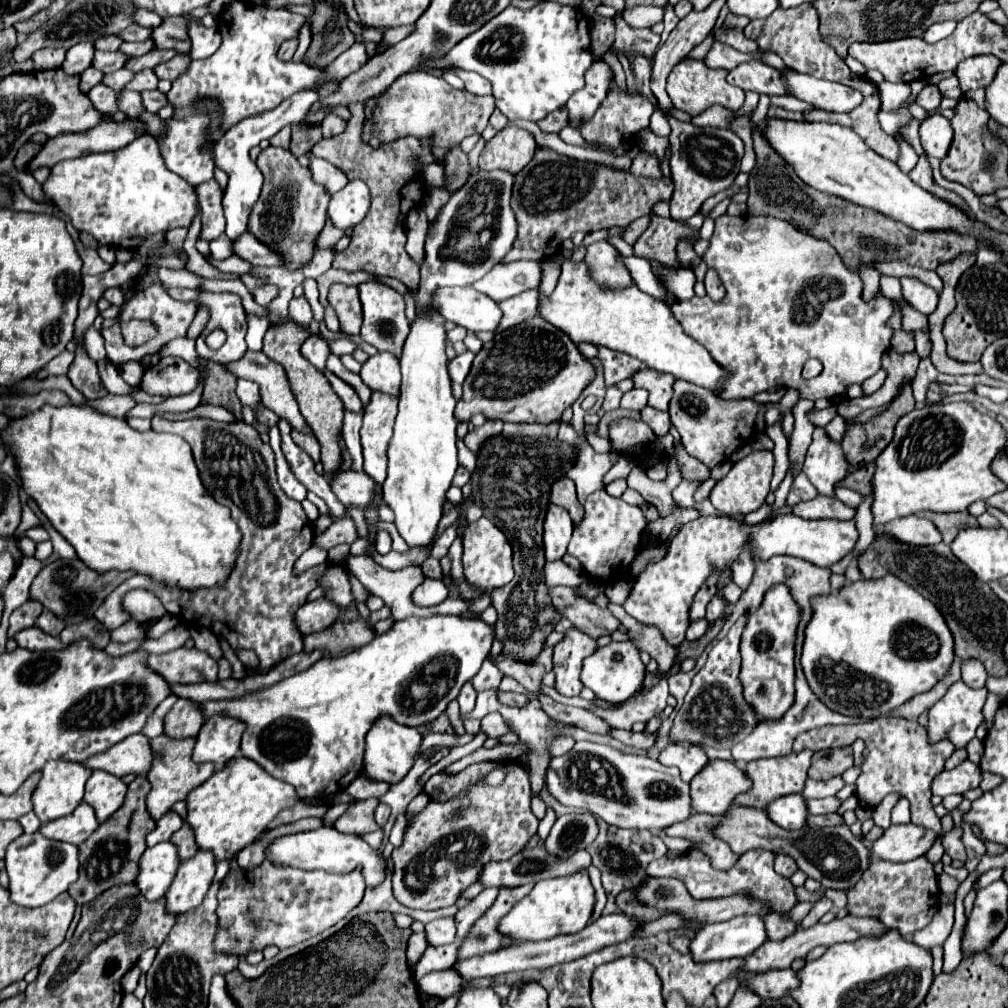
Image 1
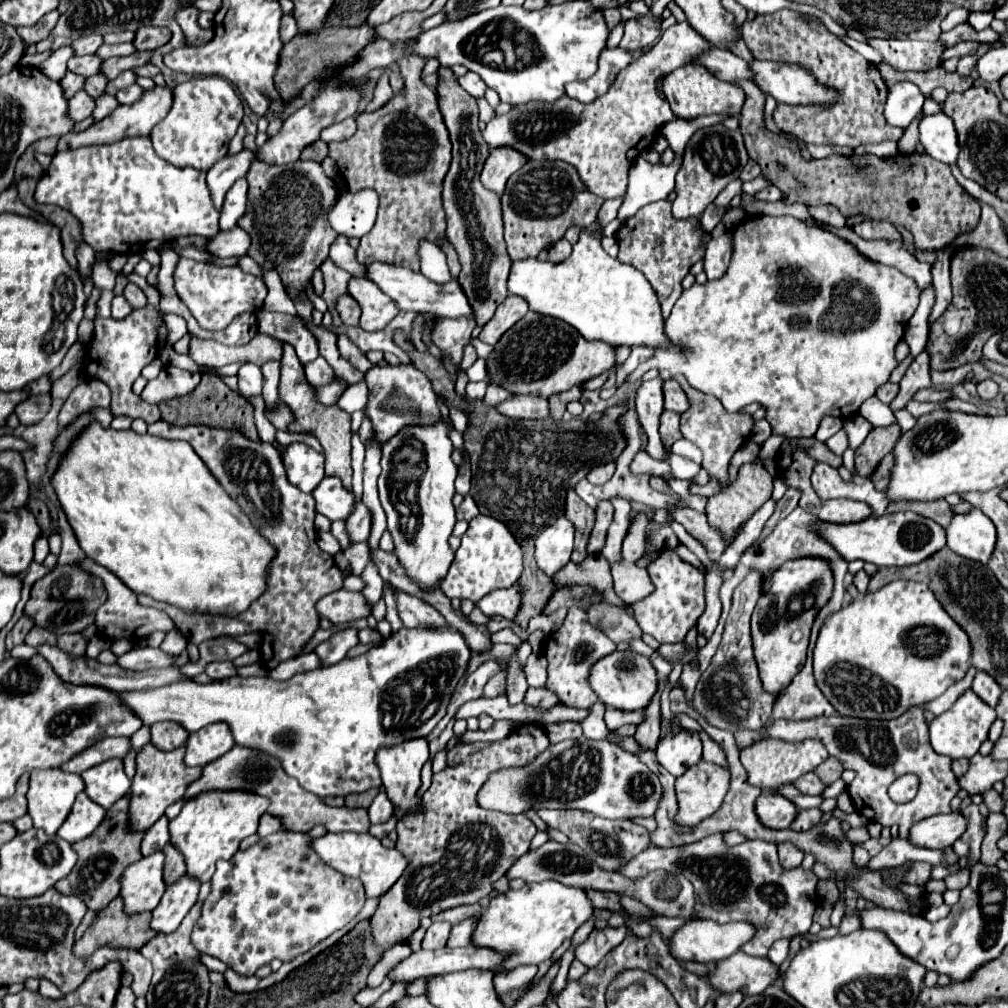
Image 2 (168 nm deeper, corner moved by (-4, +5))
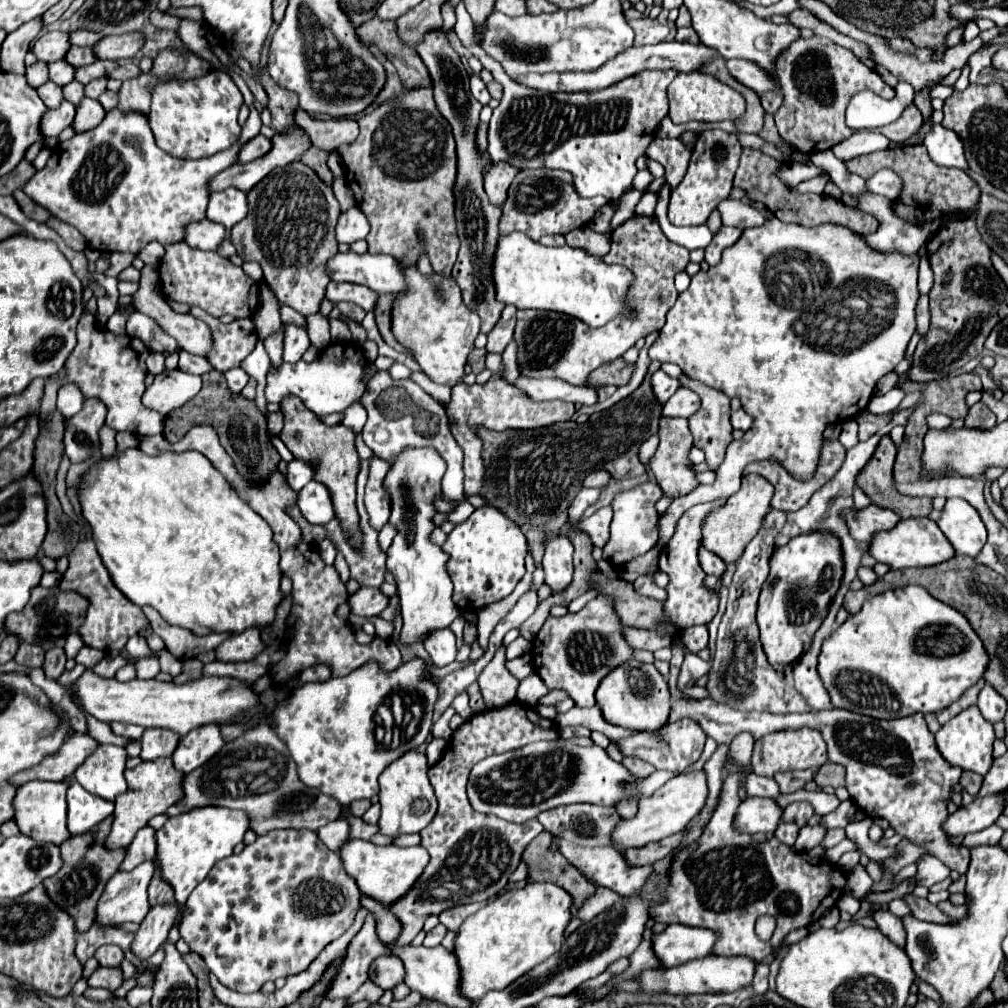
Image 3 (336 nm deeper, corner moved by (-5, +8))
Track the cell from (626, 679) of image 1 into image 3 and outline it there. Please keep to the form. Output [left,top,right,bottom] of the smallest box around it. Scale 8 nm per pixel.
[595,662,671,732]

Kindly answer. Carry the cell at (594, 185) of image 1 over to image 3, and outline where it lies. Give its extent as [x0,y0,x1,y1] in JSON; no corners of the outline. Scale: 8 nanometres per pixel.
[499,170,607,240]

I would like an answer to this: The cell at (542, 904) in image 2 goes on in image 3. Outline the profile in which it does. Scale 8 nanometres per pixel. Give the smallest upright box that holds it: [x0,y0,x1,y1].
[455,882,573,1000]

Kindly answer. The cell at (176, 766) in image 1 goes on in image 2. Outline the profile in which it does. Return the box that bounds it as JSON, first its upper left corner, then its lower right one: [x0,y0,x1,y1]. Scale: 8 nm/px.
[128,743,200,831]

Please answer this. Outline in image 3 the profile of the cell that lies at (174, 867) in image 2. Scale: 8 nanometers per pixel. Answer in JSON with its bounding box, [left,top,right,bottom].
[149,874,173,906]

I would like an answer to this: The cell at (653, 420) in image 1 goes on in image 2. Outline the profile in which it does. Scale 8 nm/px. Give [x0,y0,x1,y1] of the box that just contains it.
[660,411,682,455]

